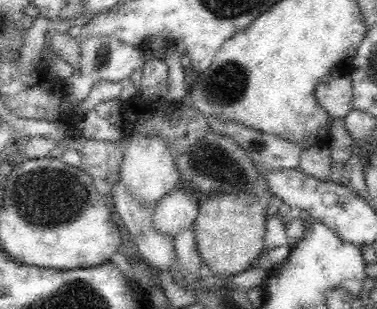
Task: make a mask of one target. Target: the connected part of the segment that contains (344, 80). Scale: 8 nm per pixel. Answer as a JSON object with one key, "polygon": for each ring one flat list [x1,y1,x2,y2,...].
{"polygon":[[338,71,328,74,316,88,316,99,332,119,344,118,352,110,351,76]]}

